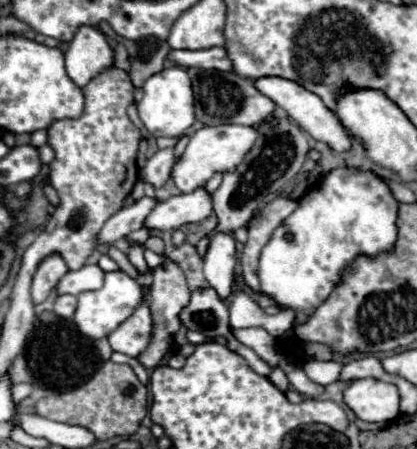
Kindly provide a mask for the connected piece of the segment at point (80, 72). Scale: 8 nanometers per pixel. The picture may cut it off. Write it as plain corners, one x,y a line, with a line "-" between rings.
82,26
66,50
66,70
82,88
102,70
114,66
114,50
106,36
92,26

